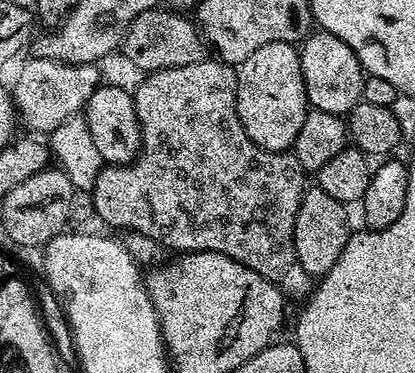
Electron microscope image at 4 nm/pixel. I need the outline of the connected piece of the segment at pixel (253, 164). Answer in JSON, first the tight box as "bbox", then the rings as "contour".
{"bbox":[91,59,306,279],"contour":[[[205,59],[198,63],[190,63],[190,67],[170,67],[160,69],[156,73],[149,73],[143,79],[137,89],[134,89],[134,111],[138,115],[140,124],[140,153],[136,160],[129,165],[105,164],[97,181],[94,183],[91,195],[96,208],[96,217],[104,220],[112,229],[150,235],[165,250],[176,249],[177,254],[182,253],[217,253],[226,255],[246,267],[250,271],[258,271],[258,275],[280,279],[280,276],[296,265],[296,252],[294,251],[294,219],[298,215],[300,200],[306,188],[306,174],[302,163],[298,163],[295,153],[285,151],[275,153],[269,149],[258,147],[246,135],[242,123],[238,119],[238,107],[236,106],[236,75],[237,70],[233,66],[219,59]]]}

